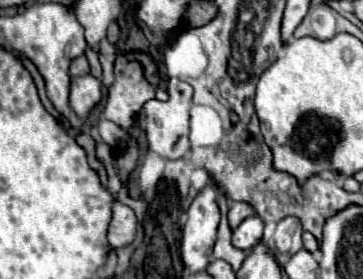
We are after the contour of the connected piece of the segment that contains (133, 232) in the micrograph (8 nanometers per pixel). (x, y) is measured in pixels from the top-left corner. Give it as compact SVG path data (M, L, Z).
M115 201L113 203L113 219L109 223L109 243L113 249L127 247L137 237L137 217L131 207Z

